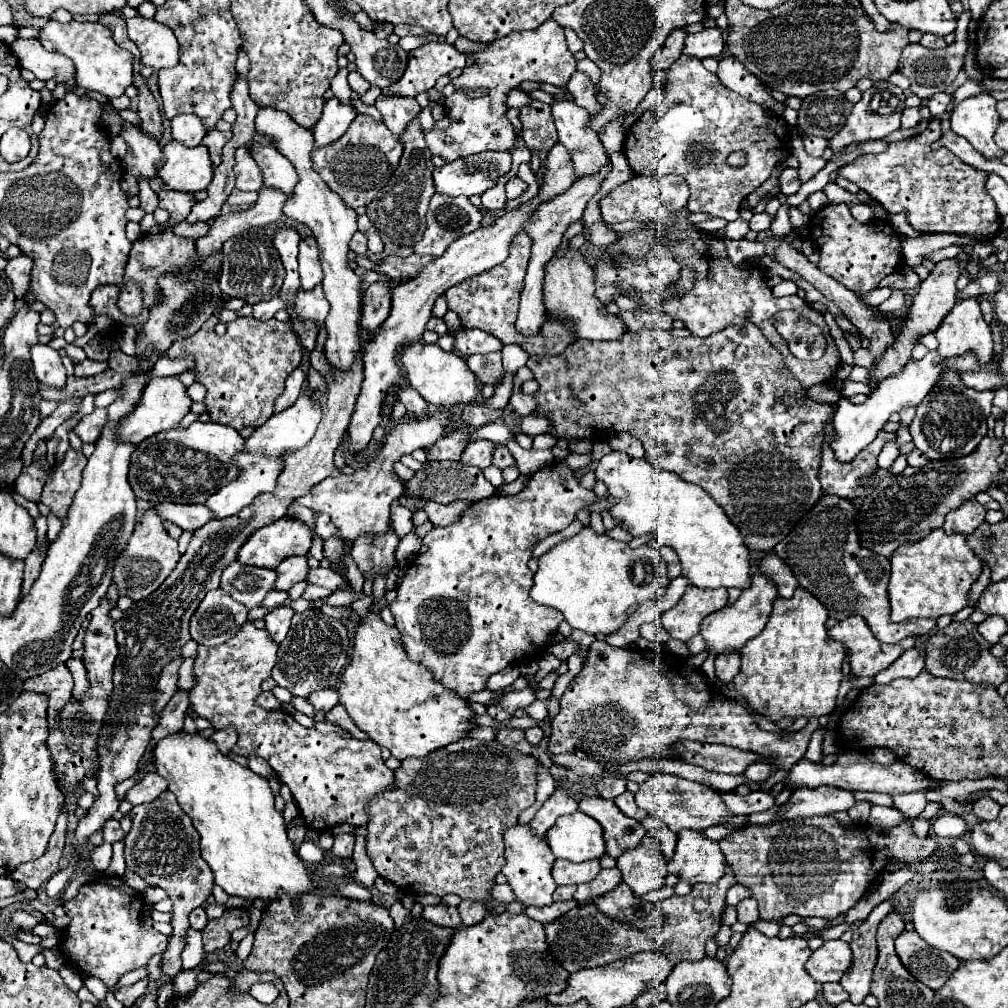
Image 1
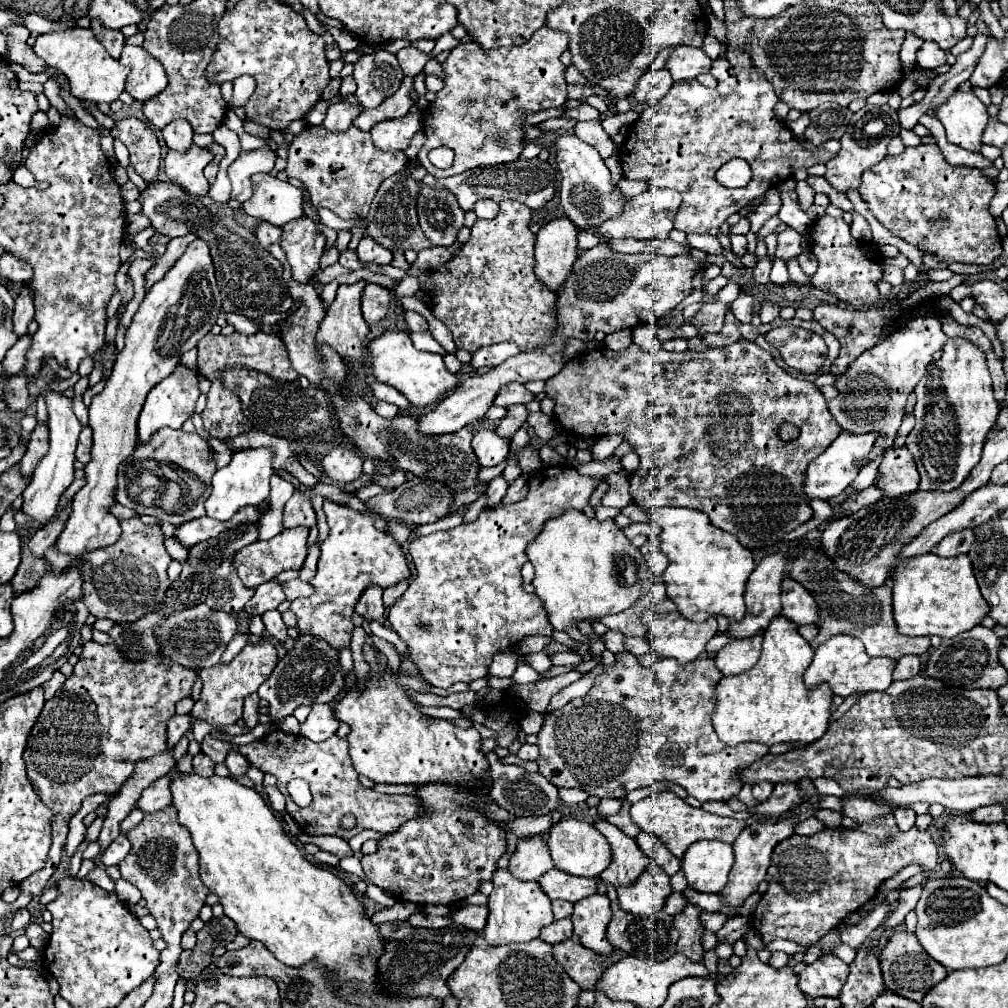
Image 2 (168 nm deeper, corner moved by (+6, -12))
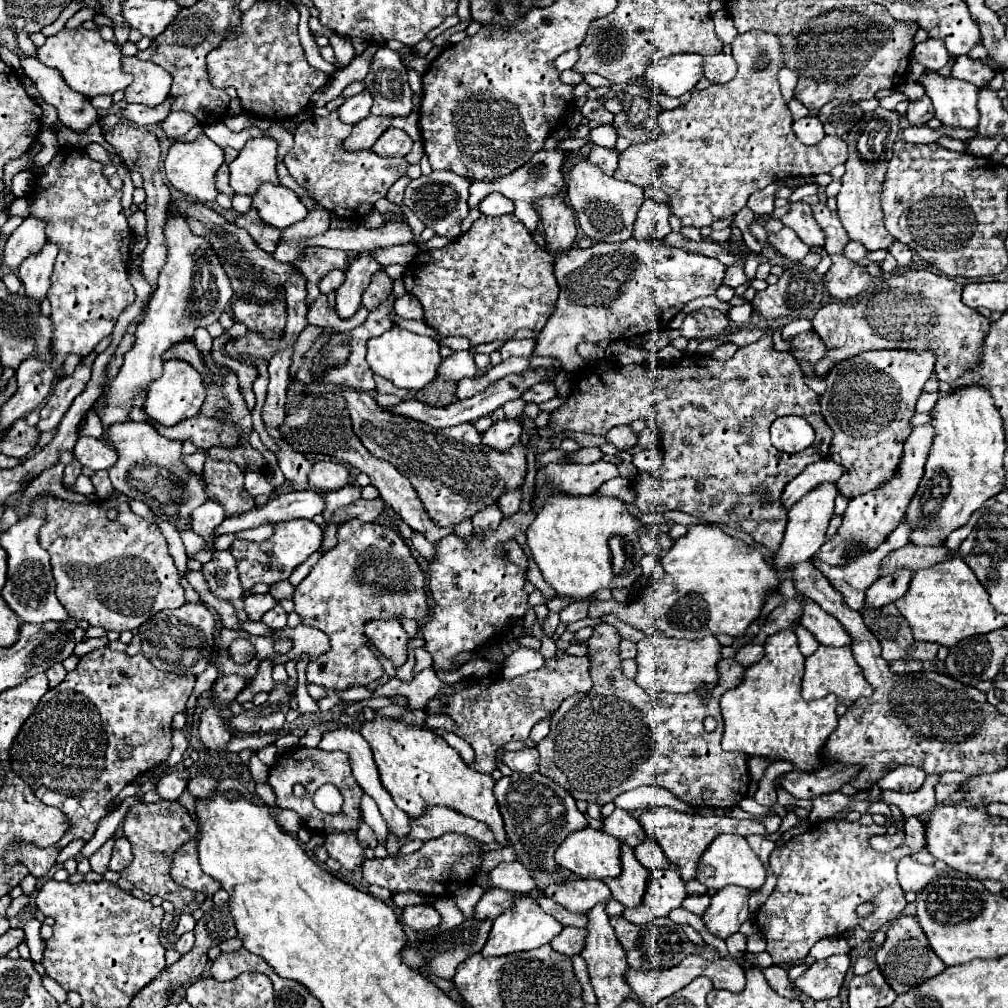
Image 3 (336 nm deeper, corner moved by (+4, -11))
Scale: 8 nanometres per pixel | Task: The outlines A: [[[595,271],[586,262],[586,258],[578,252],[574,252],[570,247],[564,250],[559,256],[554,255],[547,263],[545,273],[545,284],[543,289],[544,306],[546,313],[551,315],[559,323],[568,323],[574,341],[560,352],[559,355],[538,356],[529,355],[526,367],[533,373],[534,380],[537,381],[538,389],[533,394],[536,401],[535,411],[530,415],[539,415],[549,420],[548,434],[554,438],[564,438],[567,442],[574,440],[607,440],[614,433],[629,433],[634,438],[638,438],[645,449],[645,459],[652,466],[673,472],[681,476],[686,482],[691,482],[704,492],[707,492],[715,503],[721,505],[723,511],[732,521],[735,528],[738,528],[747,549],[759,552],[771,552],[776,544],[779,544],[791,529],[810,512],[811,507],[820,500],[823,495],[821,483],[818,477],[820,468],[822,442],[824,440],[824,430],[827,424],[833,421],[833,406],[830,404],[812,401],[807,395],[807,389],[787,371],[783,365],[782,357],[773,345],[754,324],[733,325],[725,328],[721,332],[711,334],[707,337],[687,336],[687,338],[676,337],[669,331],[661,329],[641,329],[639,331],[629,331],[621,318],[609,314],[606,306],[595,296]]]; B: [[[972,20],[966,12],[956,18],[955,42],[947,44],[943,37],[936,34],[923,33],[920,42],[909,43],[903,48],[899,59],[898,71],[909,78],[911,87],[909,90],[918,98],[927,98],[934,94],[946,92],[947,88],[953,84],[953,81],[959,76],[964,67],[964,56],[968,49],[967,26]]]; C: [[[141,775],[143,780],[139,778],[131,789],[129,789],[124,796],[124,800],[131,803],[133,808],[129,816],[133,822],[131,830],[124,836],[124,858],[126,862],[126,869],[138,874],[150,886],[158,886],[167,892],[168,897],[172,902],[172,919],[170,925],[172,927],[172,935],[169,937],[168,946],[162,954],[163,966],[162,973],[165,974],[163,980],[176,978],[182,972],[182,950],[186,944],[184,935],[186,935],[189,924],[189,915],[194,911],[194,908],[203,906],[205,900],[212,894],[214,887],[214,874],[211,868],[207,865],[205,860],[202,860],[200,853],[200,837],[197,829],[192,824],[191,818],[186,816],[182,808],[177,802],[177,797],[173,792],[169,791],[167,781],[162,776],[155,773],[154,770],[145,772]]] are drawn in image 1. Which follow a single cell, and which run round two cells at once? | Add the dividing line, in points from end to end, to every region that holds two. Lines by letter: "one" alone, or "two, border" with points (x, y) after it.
A: two, border (627, 331), (619, 339), (614, 340), (576, 339), (574, 341)
B: two, border (918, 43), (929, 48), (947, 46)
C: two, border (167, 789), (155, 799), (133, 806)

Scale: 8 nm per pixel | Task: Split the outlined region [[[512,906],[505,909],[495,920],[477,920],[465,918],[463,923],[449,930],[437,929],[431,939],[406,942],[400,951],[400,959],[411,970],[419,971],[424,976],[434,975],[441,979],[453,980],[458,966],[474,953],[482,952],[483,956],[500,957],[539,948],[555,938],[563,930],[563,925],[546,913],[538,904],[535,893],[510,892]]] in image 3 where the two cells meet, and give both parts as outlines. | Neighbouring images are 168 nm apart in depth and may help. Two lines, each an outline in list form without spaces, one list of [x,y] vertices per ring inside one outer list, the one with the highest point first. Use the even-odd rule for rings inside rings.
[[[510,892],[510,896],[512,906],[505,909],[495,920],[492,920],[489,938],[482,950],[483,956],[500,957],[518,951],[539,948],[545,944],[550,944],[555,935],[563,930],[564,926],[540,907],[535,893]]]
[[[465,918],[463,923],[452,929],[437,929],[431,939],[424,938],[420,941],[413,941],[413,943],[406,942],[405,948],[400,951],[400,959],[411,970],[419,971],[426,977],[434,975],[441,979],[453,980],[459,965],[462,965],[474,953],[482,952],[491,929],[492,920],[481,921],[475,918]]]

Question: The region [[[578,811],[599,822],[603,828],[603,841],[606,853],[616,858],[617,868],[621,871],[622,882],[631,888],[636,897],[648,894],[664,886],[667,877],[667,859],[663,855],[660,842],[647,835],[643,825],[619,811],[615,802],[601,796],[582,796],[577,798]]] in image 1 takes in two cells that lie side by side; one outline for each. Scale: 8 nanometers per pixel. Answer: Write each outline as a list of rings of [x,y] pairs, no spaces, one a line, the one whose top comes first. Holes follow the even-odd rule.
[[[601,796],[577,798],[578,811],[599,822],[603,828],[606,853],[616,858],[627,848],[636,848],[647,835],[643,825],[619,811],[615,802]]]
[[[646,835],[636,848],[627,848],[616,859],[622,882],[631,888],[636,897],[664,886],[667,877],[667,859],[660,842]]]

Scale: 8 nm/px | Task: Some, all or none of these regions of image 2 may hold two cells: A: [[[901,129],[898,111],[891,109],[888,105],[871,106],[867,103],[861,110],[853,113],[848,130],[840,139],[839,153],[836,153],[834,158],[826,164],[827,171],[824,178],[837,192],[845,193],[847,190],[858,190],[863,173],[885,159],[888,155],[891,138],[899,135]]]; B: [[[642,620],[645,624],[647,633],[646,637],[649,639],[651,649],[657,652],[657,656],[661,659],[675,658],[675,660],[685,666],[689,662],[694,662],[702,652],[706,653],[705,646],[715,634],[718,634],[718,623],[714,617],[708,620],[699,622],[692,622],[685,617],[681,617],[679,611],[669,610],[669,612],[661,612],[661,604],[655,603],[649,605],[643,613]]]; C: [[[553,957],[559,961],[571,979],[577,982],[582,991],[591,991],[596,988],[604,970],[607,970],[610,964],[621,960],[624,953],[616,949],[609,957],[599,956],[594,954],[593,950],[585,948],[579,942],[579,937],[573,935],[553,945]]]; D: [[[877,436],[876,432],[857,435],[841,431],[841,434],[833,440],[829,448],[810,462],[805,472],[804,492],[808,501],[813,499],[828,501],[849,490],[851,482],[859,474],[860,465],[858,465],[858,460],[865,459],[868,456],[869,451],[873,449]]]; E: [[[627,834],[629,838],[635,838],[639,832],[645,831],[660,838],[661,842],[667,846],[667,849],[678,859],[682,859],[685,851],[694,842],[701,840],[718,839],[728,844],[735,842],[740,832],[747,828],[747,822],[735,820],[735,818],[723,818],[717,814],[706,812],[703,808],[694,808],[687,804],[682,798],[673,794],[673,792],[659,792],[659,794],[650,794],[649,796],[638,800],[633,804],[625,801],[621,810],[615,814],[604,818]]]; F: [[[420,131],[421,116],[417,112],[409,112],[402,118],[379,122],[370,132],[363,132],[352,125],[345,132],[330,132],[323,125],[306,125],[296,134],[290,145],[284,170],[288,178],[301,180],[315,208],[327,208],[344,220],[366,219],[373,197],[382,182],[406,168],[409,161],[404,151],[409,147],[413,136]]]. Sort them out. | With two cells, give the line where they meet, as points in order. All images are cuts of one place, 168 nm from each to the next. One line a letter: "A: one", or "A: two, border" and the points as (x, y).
A: one
B: one
C: one
D: one
E: two, border (631, 804), (629, 807), (630, 819), (641, 831)
F: two, border (370, 132), (372, 143), (379, 150), (403, 151)

